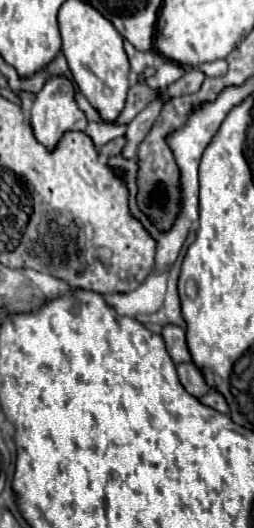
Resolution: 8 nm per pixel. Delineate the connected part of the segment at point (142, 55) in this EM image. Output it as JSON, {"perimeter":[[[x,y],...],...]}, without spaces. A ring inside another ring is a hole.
{"perimeter":[[[128,42],[124,44],[124,48],[126,48],[126,54],[128,54],[128,58],[130,58],[130,66],[132,66],[132,70],[134,70],[136,74],[142,74],[144,68],[156,64],[154,54],[150,54],[150,52],[140,52],[140,50],[136,50],[134,46],[130,46]]]}

